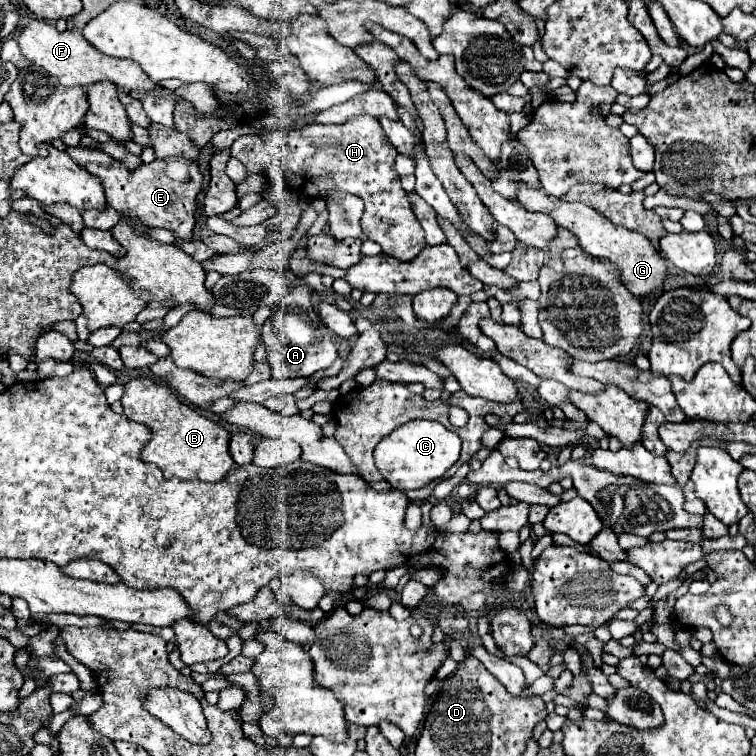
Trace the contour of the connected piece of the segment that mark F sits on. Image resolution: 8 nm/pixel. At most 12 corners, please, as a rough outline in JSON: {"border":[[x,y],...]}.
{"border":[[34,17],[18,35],[22,55],[60,85],[112,81],[160,89],[132,59],[102,55],[80,29]]}

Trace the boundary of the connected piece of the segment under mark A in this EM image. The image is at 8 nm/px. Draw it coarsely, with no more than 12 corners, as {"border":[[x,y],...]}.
{"border":[[268,319],[260,331],[274,379],[310,377],[338,359],[320,319]]}

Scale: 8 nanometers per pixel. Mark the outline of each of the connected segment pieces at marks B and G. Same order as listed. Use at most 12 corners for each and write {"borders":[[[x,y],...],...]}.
{"borders":[[[126,383],[124,415],[152,429],[166,479],[222,481],[230,433],[168,385]],[[516,183],[516,201],[548,213],[588,255],[612,261],[632,295],[662,285],[666,263],[644,235],[588,205]]]}

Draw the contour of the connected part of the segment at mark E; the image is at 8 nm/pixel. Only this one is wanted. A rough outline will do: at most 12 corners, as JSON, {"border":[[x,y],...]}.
{"border":[[196,161],[84,165],[106,201],[188,239],[204,177]]}

